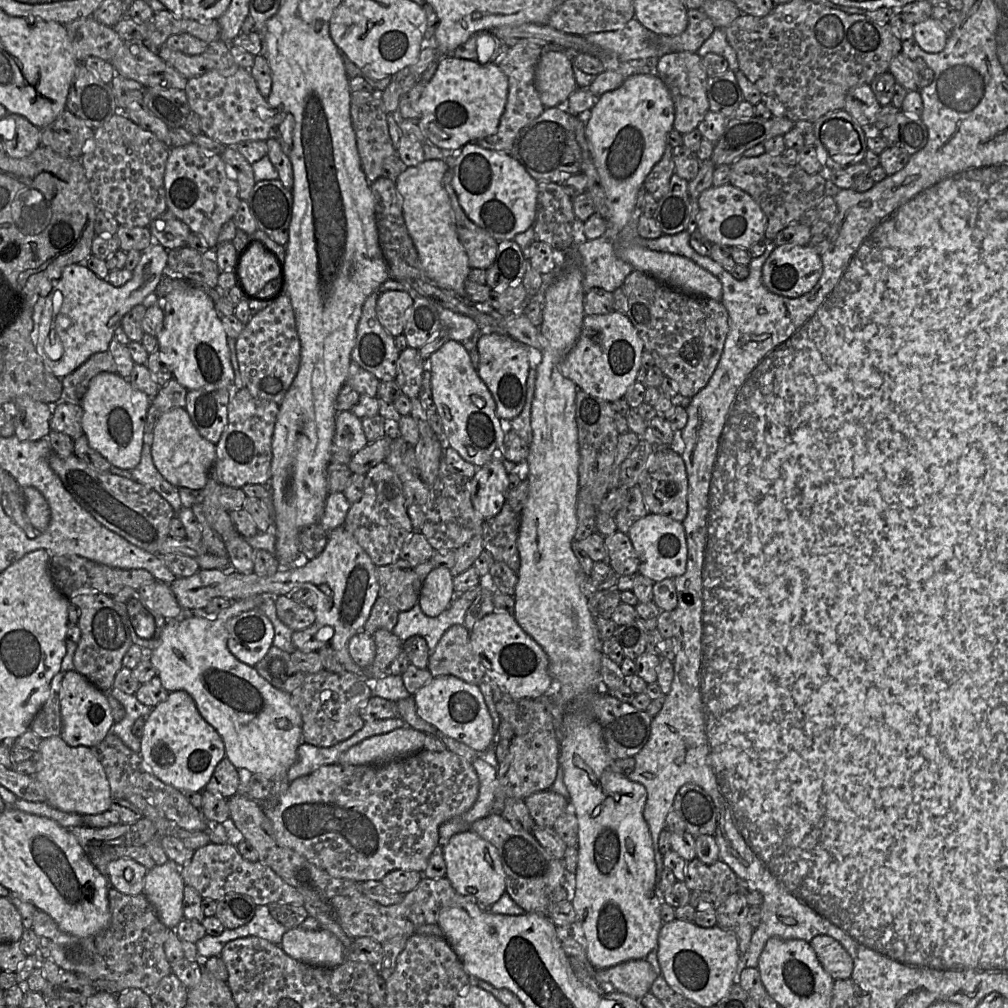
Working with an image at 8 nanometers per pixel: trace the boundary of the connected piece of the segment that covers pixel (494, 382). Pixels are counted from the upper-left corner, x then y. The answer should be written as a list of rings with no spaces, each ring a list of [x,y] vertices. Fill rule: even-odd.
[[[484,333],[478,340],[477,349],[480,360],[478,375],[494,398],[497,416],[506,424],[521,413],[525,404],[530,369],[529,346],[507,334]]]

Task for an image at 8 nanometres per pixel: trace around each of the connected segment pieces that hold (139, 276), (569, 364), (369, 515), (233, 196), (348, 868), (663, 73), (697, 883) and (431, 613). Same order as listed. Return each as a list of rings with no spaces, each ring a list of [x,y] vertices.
[[[153,241],[144,251],[132,277],[124,285],[114,287],[99,278],[84,264],[66,266],[57,284],[44,301],[48,322],[40,322],[37,353],[50,371],[62,381],[95,353],[109,349],[114,331],[121,326],[123,316],[134,306],[147,303],[167,268],[168,250]]]
[[[613,311],[608,314],[586,315],[583,319],[580,336],[572,350],[561,362],[560,371],[573,381],[579,390],[612,403],[624,398],[629,387],[636,382],[644,350],[642,339],[625,314]]]
[[[385,461],[366,473],[363,495],[351,504],[344,527],[354,536],[375,566],[386,566],[400,559],[402,547],[414,529],[407,512],[402,482]]]
[[[194,143],[171,147],[164,173],[164,187],[168,210],[187,224],[192,233],[203,237],[208,247],[214,250],[223,224],[233,218],[241,201],[238,183],[220,155]]]
[[[422,749],[407,757],[390,761],[383,765],[322,765],[310,774],[300,776],[290,782],[287,791],[278,799],[276,804],[270,801],[259,801],[265,815],[270,819],[279,843],[304,856],[308,861],[329,875],[357,882],[370,880],[380,881],[393,870],[411,870],[422,873],[428,864],[429,857],[439,842],[439,827],[466,813],[476,802],[479,794],[479,779],[472,763],[451,752],[449,749],[436,752]]]
[[[696,52],[666,53],[656,62],[658,77],[668,88],[674,102],[674,129],[682,135],[696,129],[709,111],[707,97],[708,75],[702,57]]]
[[[695,858],[687,863],[684,880],[690,891],[703,891],[713,894],[717,902],[723,902],[737,892],[738,876],[722,860],[705,865]]]
[[[435,568],[426,576],[421,587],[418,604],[428,617],[437,617],[455,597],[453,578],[447,568]]]

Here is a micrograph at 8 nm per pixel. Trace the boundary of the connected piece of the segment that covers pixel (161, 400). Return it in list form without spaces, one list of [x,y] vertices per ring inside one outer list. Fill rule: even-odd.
[[[174,377],[161,387],[157,395],[151,398],[151,403],[146,415],[144,433],[151,433],[159,417],[172,408],[186,406],[188,390],[177,382]]]

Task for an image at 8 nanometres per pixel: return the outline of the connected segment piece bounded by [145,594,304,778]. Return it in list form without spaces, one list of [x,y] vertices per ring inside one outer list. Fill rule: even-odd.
[[[257,594],[244,599],[232,600],[232,605],[216,615],[208,613],[207,618],[191,617],[182,620],[168,620],[164,626],[159,644],[149,652],[151,663],[156,669],[163,687],[169,691],[183,690],[195,701],[203,719],[220,735],[225,745],[226,757],[238,769],[246,769],[252,774],[273,778],[286,773],[297,758],[298,746],[302,739],[302,718],[294,706],[291,694],[273,687],[261,677],[255,667],[239,661],[228,649],[228,624],[238,614],[257,609],[267,598],[277,596]]]

